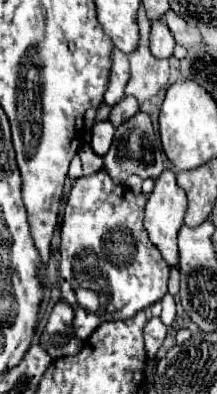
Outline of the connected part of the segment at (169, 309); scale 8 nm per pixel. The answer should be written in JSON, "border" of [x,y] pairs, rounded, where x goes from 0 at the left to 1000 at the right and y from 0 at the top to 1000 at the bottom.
{"border":[[[770,741],[751,756],[742,756],[742,772],[751,772],[751,792],[742,792],[742,812],[751,812],[751,822],[770,822],[770,827],[788,827],[788,817],[797,817],[797,807],[806,807],[806,761],[797,761],[797,751]]]}

